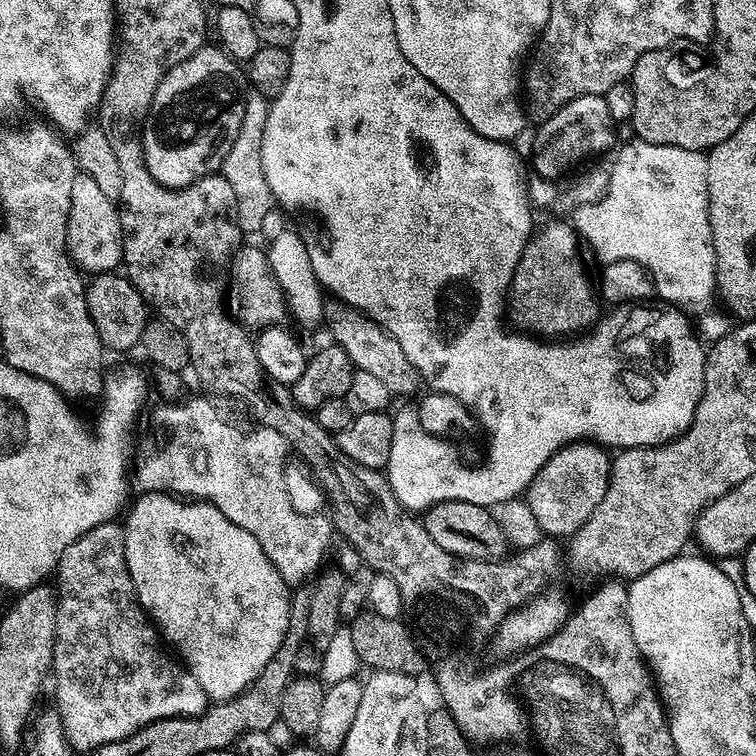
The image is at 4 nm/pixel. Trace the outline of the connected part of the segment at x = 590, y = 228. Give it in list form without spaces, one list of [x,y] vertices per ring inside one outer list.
[[[635,138],[629,139],[629,144],[624,144],[620,148],[620,153],[616,156],[616,161],[610,164],[608,173],[608,185],[606,192],[600,198],[589,204],[575,205],[572,216],[571,227],[575,235],[581,241],[588,243],[588,248],[594,255],[600,259],[601,265],[613,264],[614,262],[634,262],[639,268],[643,268],[649,279],[652,280],[652,286],[655,295],[661,296],[661,301],[669,305],[678,306],[680,311],[687,314],[694,321],[694,328],[705,341],[715,342],[723,338],[730,330],[728,324],[729,313],[718,303],[718,289],[716,286],[716,251],[712,245],[712,227],[708,217],[708,158],[704,152],[695,152],[694,150],[682,150],[678,146],[658,146],[645,140]]]

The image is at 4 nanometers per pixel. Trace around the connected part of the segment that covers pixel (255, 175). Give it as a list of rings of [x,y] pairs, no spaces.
[[[255,90],[249,91],[245,95],[241,129],[238,130],[238,137],[235,138],[229,153],[226,154],[220,171],[221,175],[224,175],[230,186],[233,187],[236,202],[236,224],[241,233],[246,236],[248,234],[254,236],[260,232],[265,215],[275,205],[272,191],[263,171],[261,154],[262,137],[265,133],[270,108],[269,99]]]

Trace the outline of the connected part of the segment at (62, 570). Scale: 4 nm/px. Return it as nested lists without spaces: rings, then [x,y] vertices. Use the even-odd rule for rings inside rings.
[[[119,523],[94,526],[94,530],[86,530],[78,542],[70,542],[56,566],[54,580],[58,585],[56,641],[50,669],[51,675],[56,675],[54,706],[64,723],[68,742],[77,753],[88,754],[98,746],[118,742],[156,720],[171,716],[201,716],[208,709],[208,695],[183,663],[164,653],[165,645],[156,625],[138,602],[126,566],[124,529]]]

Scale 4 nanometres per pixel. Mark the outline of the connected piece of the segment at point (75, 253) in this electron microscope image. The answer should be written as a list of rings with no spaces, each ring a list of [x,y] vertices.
[[[77,171],[70,190],[68,219],[68,255],[73,264],[88,274],[115,273],[124,259],[124,227],[120,224],[121,209],[117,201],[106,198],[90,174]]]

